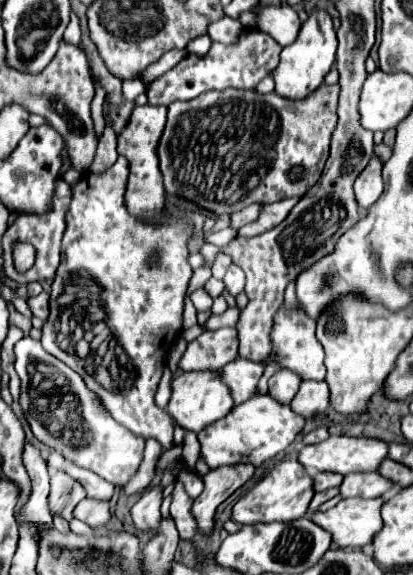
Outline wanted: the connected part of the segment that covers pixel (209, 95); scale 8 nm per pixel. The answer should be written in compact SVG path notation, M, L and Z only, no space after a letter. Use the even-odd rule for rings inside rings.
M322 84L314 94L310 94L306 100L286 100L282 96L278 96L276 92L272 94L258 94L256 90L238 90L238 88L226 88L226 90L210 90L204 92L202 96L196 96L194 100L176 100L174 104L168 106L168 122L164 128L164 134L160 138L160 146L158 146L158 158L160 158L160 170L164 174L164 188L166 192L178 194L178 196L186 196L188 200L200 204L202 208L214 212L214 214L232 214L242 210L244 206L258 202L258 204L268 204L268 202L276 202L288 196L302 196L304 192L308 192L320 178L322 174L322 166L330 154L330 140L332 140L332 132L338 124L338 84L328 86Z

